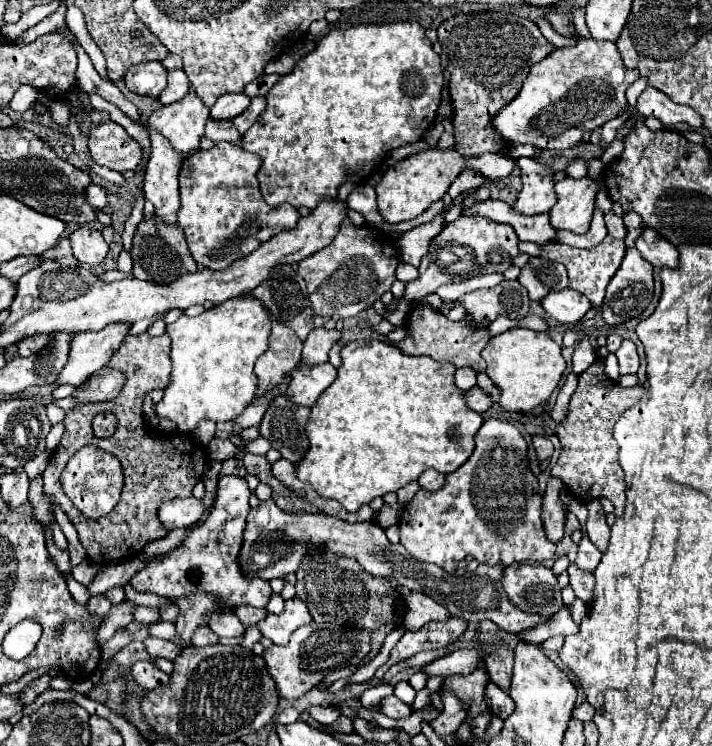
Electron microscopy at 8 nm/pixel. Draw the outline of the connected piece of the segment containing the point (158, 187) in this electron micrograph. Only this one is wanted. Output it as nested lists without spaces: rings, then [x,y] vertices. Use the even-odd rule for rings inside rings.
[[[149,131],[151,157],[145,169],[145,199],[155,205],[155,217],[167,225],[177,225],[179,209],[179,185],[177,173],[183,155],[173,151],[169,141],[157,131]]]

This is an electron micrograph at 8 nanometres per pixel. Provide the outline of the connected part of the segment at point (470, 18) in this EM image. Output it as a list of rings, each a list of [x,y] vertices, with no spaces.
[[[503,11],[459,13],[443,21],[437,35],[443,53],[449,59],[449,95],[453,103],[457,151],[463,155],[479,155],[503,149],[505,143],[493,133],[491,119],[519,93],[529,69],[545,59],[555,47],[541,35],[531,19]]]

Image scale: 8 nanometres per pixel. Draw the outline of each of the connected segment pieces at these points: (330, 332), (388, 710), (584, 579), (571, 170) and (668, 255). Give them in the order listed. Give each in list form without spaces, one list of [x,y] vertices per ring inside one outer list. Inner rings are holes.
[[[325,327],[313,329],[303,342],[300,365],[297,365],[295,369],[301,369],[303,366],[311,367],[325,363],[331,345],[337,343],[337,341],[341,339],[335,331],[341,333],[339,329],[325,329]]]
[[[395,695],[383,699],[381,707],[383,707],[383,713],[387,717],[393,717],[393,719],[405,719],[405,717],[411,715],[411,709],[403,701],[399,701]]]
[[[571,563],[567,571],[569,571],[569,579],[571,579],[569,583],[571,583],[575,595],[577,595],[579,599],[583,599],[585,603],[589,603],[589,601],[593,599],[593,587],[595,587],[595,577],[593,577],[593,573],[579,569],[575,563]]]
[[[575,159],[573,163],[565,167],[565,173],[571,177],[585,177],[587,175],[587,165],[583,159]]]
[[[645,227],[643,235],[637,239],[635,247],[639,249],[641,257],[645,257],[645,261],[649,261],[653,267],[673,267],[679,263],[679,253],[677,247],[671,245],[669,241],[665,241],[659,233],[655,233],[653,229]]]

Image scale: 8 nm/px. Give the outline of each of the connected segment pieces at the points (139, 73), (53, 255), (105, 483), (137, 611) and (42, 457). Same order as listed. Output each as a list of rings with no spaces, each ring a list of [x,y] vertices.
[[[157,61],[139,63],[129,67],[129,71],[125,73],[125,83],[127,83],[127,89],[133,93],[159,97],[159,93],[167,85],[167,69]]]
[[[61,239],[59,245],[55,245],[53,249],[45,251],[45,253],[39,255],[37,259],[39,259],[41,263],[47,261],[47,259],[51,259],[51,261],[57,261],[57,263],[61,263],[61,265],[69,265],[69,267],[77,267],[77,265],[79,265],[79,261],[77,261],[77,259],[73,257],[73,253],[71,253],[69,239]]]
[[[85,445],[81,447],[67,463],[61,475],[61,483],[65,485],[65,495],[73,501],[73,505],[89,519],[99,519],[107,515],[119,501],[119,493],[123,487],[123,471],[117,457],[111,453],[95,447]]]
[[[135,607],[135,609],[133,609],[133,619],[135,619],[137,623],[143,623],[143,625],[155,623],[155,621],[159,621],[159,611],[147,609],[147,607]]]
[[[43,452],[39,454],[35,459],[27,462],[23,470],[26,472],[30,480],[37,478],[42,475],[45,471],[51,457],[47,454],[47,452]]]

